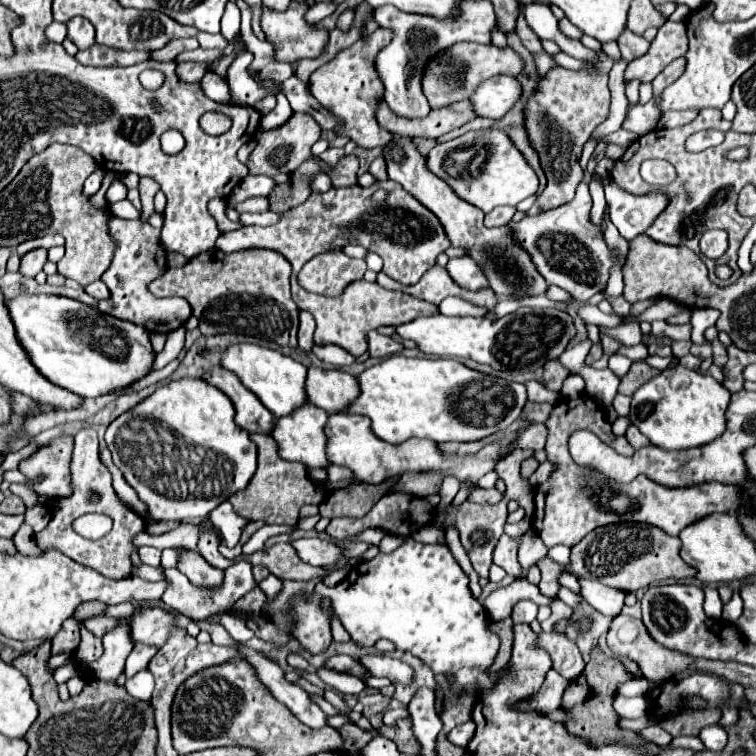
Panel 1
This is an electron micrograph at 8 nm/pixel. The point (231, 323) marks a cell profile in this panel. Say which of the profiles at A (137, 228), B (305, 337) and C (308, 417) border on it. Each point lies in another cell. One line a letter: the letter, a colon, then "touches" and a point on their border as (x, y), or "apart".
A: touches (167, 296)
B: touches (297, 328)
C: apart

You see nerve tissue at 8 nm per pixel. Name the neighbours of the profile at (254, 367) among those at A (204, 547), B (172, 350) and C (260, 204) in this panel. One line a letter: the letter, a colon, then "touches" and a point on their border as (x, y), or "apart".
A: apart
B: apart
C: apart

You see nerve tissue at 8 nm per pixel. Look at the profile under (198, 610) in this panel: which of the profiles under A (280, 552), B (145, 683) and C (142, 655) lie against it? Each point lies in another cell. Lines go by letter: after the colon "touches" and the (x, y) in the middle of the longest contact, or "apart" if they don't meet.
A: touches (247, 559)
B: apart
C: apart

